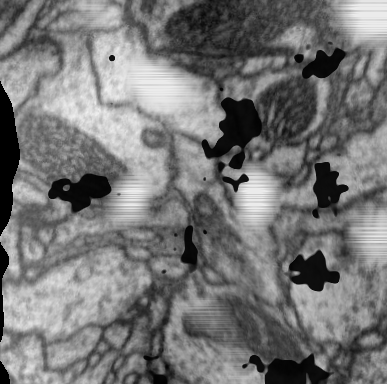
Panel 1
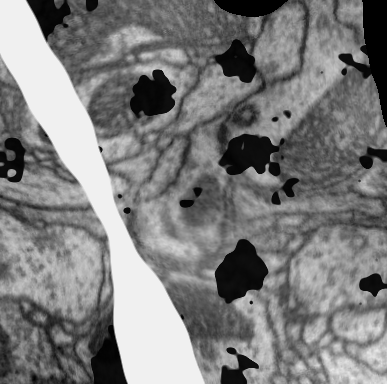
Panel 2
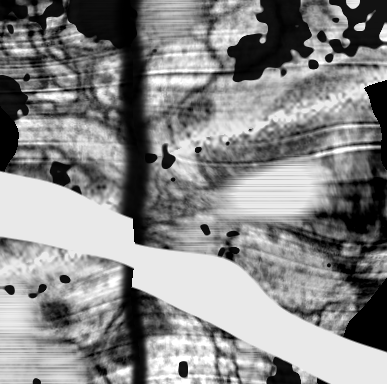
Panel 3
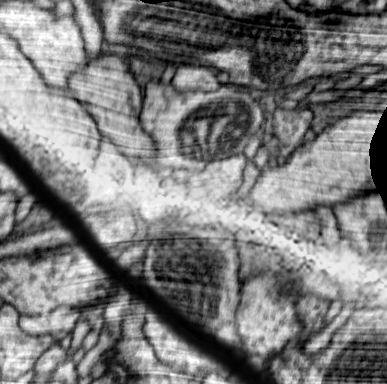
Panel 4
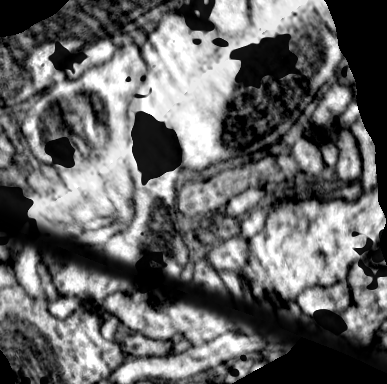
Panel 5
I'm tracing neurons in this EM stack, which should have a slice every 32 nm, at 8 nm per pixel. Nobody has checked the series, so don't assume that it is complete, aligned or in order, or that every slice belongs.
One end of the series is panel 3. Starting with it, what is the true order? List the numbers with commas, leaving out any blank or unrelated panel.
3, 2, 1, 5, 4

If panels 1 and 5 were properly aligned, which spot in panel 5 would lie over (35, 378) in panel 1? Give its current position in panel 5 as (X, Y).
(367, 308)

